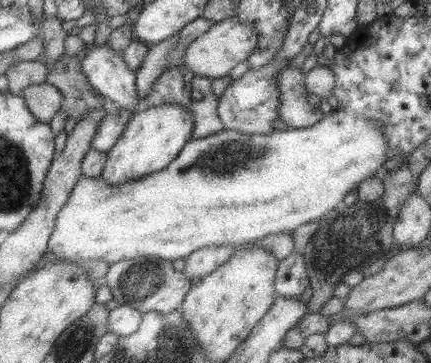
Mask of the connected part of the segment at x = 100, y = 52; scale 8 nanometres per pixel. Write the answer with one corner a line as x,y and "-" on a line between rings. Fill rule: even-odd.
108,44
88,47
82,68
89,83
118,108
130,109
133,114
140,110
142,98
139,98
137,71
129,67
123,53

